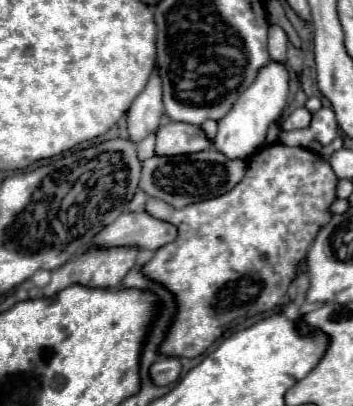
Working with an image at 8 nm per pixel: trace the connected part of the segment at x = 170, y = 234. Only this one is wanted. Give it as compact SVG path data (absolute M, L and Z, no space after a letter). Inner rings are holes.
M125 211L107 229L101 229L89 245L135 245L141 251L155 251L171 243L175 235L177 229L171 223L153 219L145 211Z

